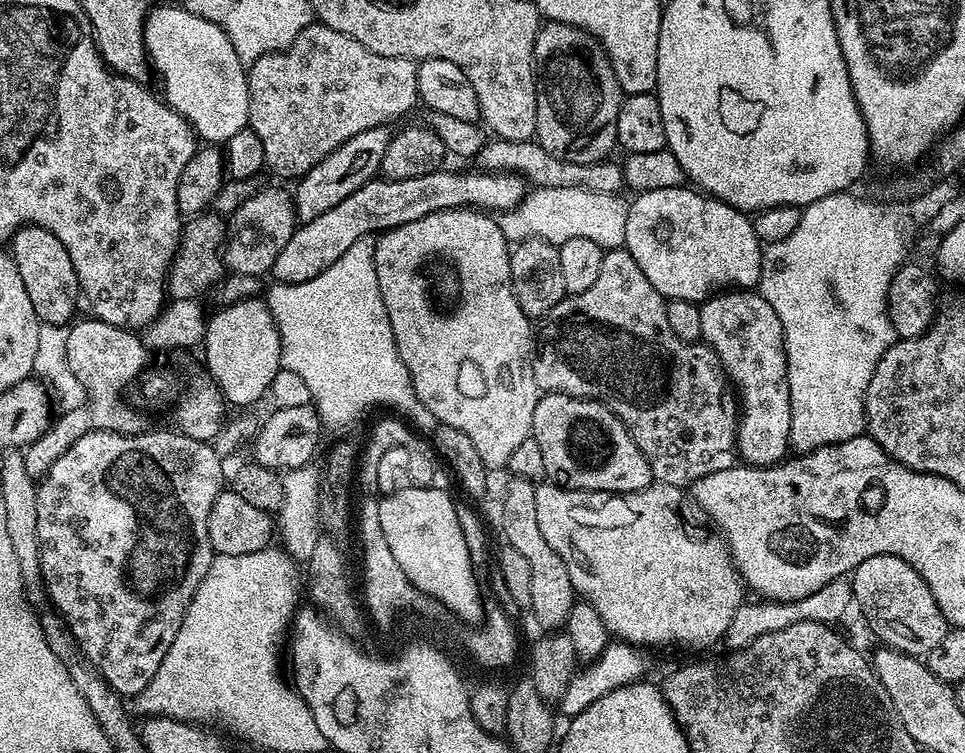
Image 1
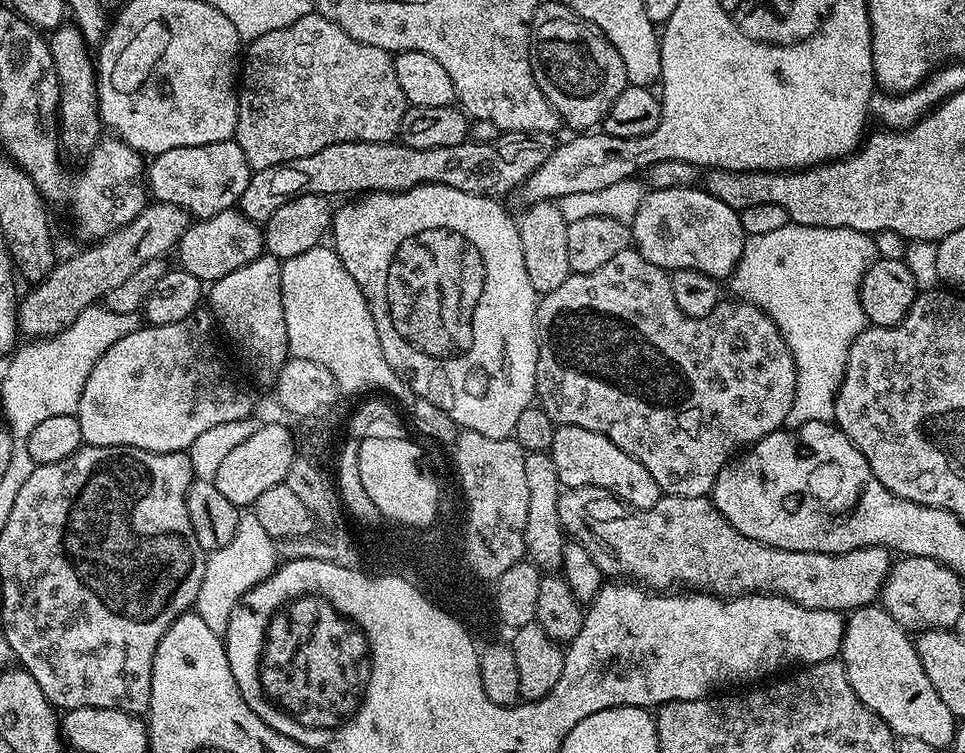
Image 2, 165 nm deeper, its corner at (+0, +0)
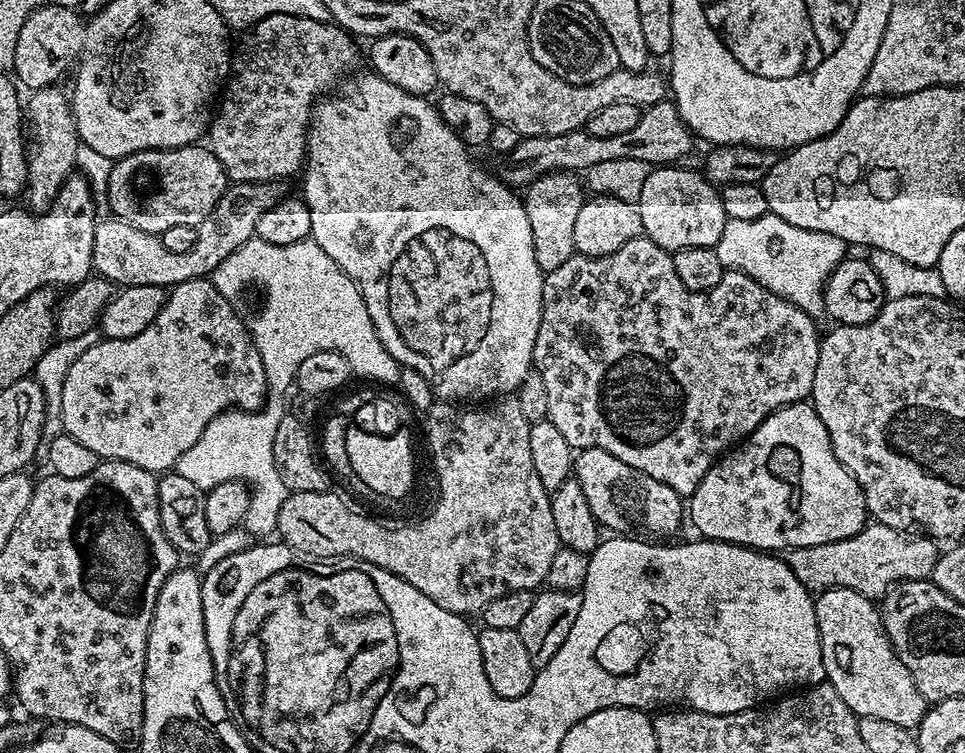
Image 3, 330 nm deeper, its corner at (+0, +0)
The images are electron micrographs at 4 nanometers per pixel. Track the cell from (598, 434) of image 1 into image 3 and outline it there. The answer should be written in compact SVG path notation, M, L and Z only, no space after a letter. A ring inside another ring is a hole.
M597 448L579 449L574 456L574 479L582 486L582 494L586 494L586 502L590 502L590 510L594 514L597 524L603 526L605 529L632 530L628 528L645 528L648 532L672 532L679 526L680 519L685 519L685 501L674 490L670 490L670 486L666 486L666 482L658 482L658 478L650 478L650 474L646 474L642 470L634 470L634 466L626 466L626 462L622 462L622 458L614 458L614 454L606 454L606 450L598 450Z

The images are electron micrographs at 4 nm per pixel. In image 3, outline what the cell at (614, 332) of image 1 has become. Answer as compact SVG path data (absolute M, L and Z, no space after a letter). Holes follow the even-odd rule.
M639 236L626 246L614 250L614 254L605 256L581 256L574 254L558 270L547 273L542 286L542 314L538 326L538 338L534 342L532 363L534 370L546 382L546 395L550 402L547 419L558 426L558 431L570 442L573 450L581 448L597 448L606 450L606 454L614 454L614 458L622 458L626 466L634 466L634 470L642 470L650 474L650 478L658 478L658 482L666 482L670 490L674 490L682 498L690 498L694 490L698 490L698 482L713 464L725 455L733 446L739 445L770 413L787 404L799 404L807 401L812 395L814 386L814 370L818 370L818 354L820 353L821 333L816 333L816 322L798 306L794 306L786 298L766 290L754 278L744 272L725 271L722 282L709 292L691 292L682 286L678 274L674 270L672 253L658 246L648 236Z

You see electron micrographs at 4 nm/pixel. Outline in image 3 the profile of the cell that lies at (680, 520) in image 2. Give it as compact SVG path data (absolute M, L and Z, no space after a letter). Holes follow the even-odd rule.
M869 522L862 531L845 540L787 549L786 559L790 570L794 570L794 578L813 594L825 592L828 588L849 588L876 602L893 584L902 580L929 579L940 553L937 541L931 536L912 530L899 532L885 524Z

